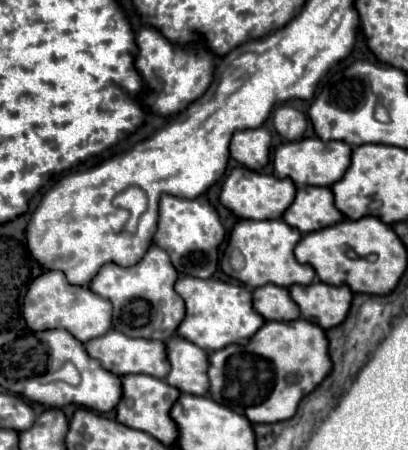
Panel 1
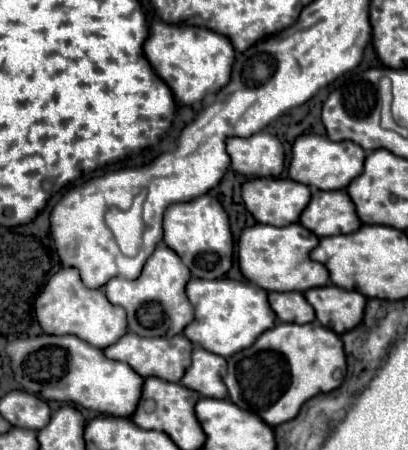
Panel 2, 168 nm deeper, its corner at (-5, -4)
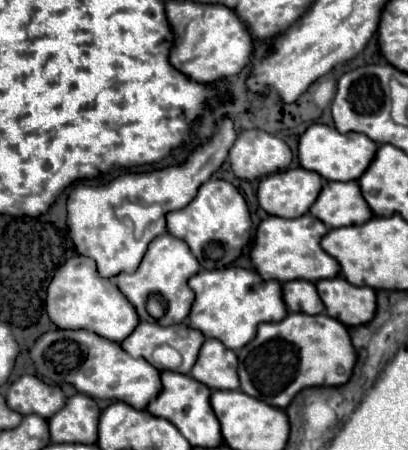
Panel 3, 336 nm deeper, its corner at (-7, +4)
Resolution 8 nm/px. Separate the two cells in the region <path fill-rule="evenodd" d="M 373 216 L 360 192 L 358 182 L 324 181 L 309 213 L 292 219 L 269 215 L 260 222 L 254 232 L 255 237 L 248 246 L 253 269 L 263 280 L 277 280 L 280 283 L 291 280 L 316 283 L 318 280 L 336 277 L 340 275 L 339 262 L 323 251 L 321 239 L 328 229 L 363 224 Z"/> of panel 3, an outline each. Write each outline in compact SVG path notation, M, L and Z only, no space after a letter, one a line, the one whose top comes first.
M324 181L309 213L328 229L363 224L374 216L356 181Z
M310 213L292 219L269 215L258 226L254 232L255 237L248 246L250 249L248 253L253 269L263 280L277 280L280 283L308 280L316 283L318 280L340 275L339 262L324 252L320 245L328 228Z

